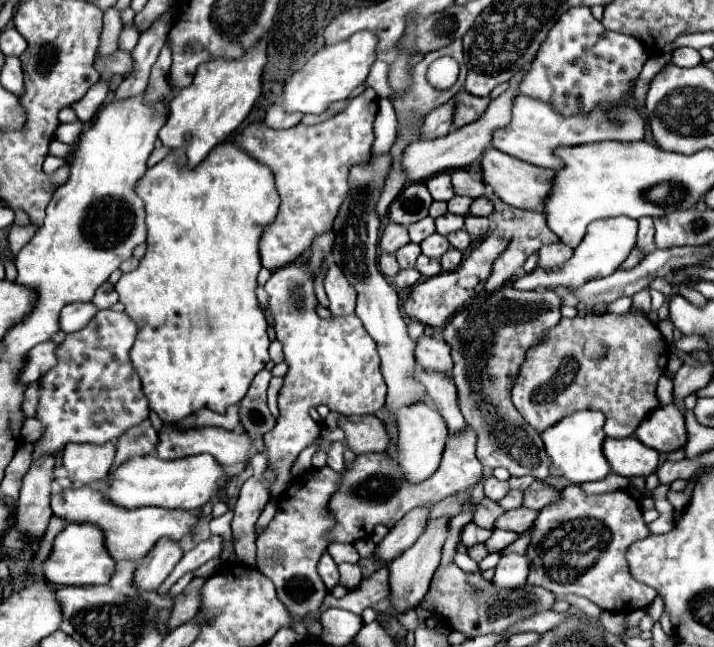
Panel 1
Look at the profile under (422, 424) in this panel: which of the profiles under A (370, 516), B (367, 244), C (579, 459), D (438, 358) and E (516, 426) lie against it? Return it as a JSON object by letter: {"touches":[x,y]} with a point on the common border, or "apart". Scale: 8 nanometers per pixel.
{"A":{"touches":[427,477]},"B":{"touches":[410,404]},"C":"apart","D":"apart","E":"apart"}

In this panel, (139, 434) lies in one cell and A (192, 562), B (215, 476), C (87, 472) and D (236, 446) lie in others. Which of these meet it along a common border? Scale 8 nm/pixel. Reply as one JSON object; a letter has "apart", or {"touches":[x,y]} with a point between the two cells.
{"A":"apart","B":{"touches":[133,457]},"C":{"touches":[114,456]},"D":{"touches":[157,443]}}

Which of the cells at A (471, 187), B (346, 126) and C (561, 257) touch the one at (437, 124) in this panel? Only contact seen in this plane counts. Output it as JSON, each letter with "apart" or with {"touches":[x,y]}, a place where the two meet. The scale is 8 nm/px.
{"A":"apart","B":"apart","C":"apart"}

